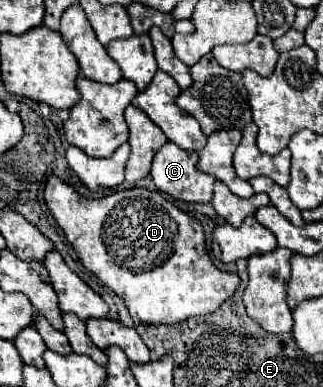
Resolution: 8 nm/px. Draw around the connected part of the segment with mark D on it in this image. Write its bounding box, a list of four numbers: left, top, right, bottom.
[44,176,240,324]

